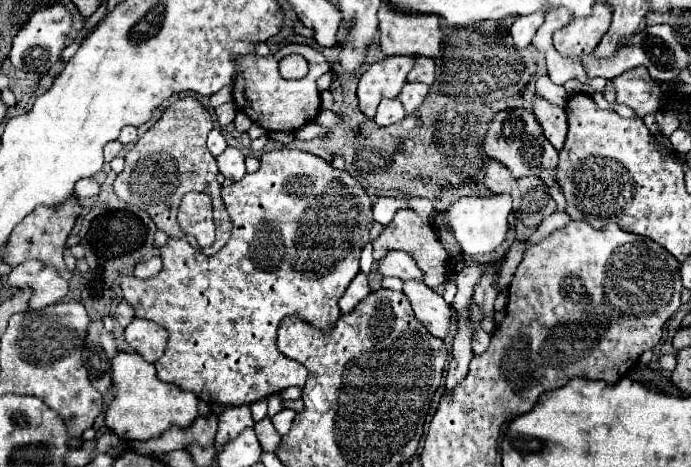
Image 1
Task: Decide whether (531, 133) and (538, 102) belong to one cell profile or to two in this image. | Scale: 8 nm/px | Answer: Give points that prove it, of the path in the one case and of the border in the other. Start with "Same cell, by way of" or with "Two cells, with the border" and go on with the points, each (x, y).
Two cells, with the border (529, 108), (538, 120), (546, 139), (559, 152)

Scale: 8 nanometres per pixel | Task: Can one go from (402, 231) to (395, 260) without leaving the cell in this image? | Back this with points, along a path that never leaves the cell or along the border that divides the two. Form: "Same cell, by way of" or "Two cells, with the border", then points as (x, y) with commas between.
Two cells, with the border (375, 263), (382, 260), (388, 251), (406, 251), (407, 254), (414, 257), (418, 267), (425, 274), (425, 282)

